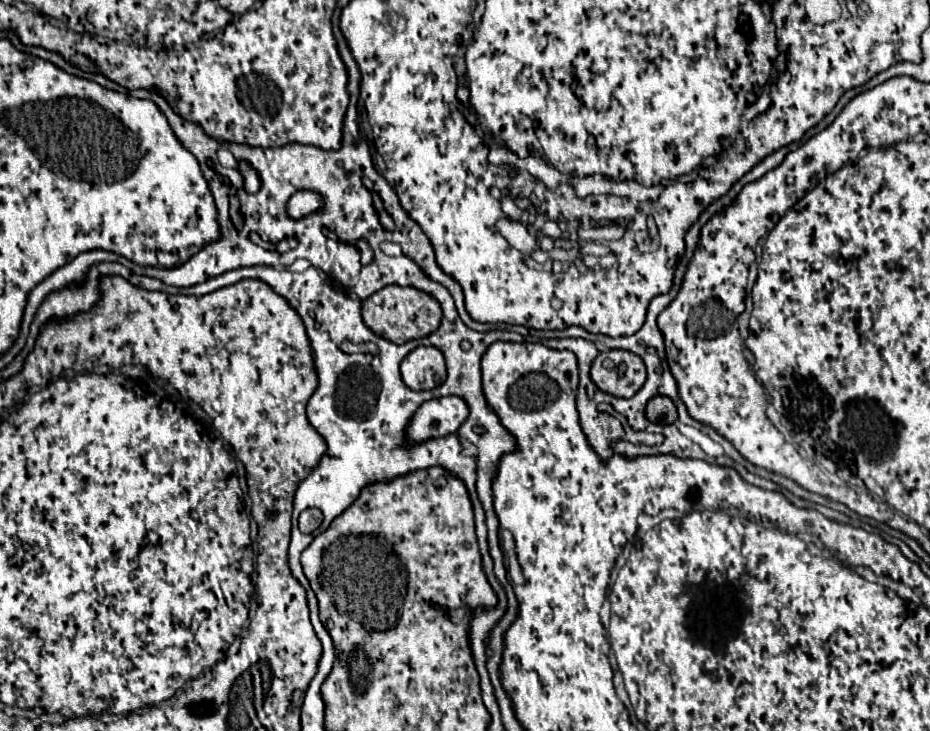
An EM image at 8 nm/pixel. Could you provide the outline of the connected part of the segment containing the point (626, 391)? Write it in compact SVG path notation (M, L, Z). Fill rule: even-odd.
M607 350L595 358L591 380L611 396L631 398L645 382L645 364L629 350Z

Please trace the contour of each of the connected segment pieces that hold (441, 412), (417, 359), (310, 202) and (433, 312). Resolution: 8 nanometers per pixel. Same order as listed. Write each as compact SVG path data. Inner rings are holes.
M445 396L421 404L409 424L409 438L413 442L423 442L429 438L439 438L455 434L459 426L467 420L469 408L459 396Z
M419 346L401 362L403 382L411 390L431 390L445 382L445 358L433 346Z
M299 190L287 202L287 214L291 220L301 220L323 208L323 198L313 190Z
M385 286L363 300L363 322L381 338L391 340L395 344L405 344L415 338L425 338L435 332L441 324L441 306L439 302L417 290L417 288L403 288L403 286Z

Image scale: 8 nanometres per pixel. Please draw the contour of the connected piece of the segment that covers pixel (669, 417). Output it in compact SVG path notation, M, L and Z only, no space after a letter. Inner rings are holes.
M655 396L653 400L649 400L645 414L647 420L655 424L673 424L677 420L677 408L667 396Z

